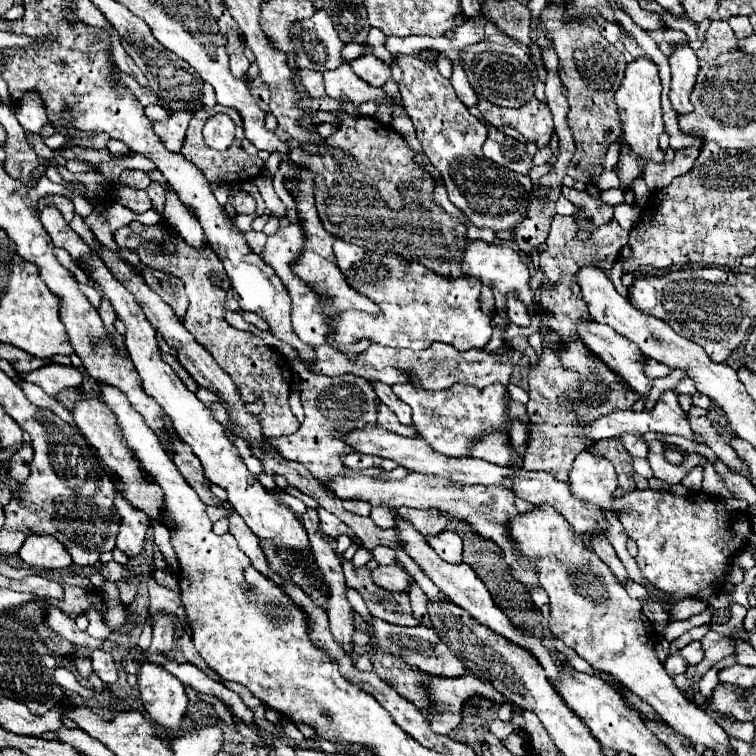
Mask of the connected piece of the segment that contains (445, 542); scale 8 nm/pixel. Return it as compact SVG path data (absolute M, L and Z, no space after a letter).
M443 531L439 535L433 535L431 539L427 539L431 543L431 547L437 551L439 557L451 561L451 563L461 563L461 537L455 531Z

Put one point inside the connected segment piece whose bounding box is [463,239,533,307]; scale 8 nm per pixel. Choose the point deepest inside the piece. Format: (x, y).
(499, 266)

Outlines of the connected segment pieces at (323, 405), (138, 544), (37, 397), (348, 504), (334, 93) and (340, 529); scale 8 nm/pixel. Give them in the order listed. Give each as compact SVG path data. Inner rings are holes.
M351 373L339 377L301 377L301 381L301 403L305 409L305 421L301 429L287 437L271 437L267 443L271 443L281 457L303 463L315 479L327 483L339 473L351 473L351 469L341 463L341 455L351 453L351 447L337 437L365 425L377 425L377 395L367 381Z
M111 475L111 479L113 479L113 485L115 485L115 489L117 489L115 511L117 511L117 513L121 515L121 519L123 519L115 547L117 547L119 551L123 551L129 559L133 559L133 557L137 557L137 555L141 553L141 549L143 549L145 533L147 533L147 529L149 529L149 519L147 519L147 515L143 515L141 511L137 511L135 507L131 507L131 505L123 499L123 495L121 495L121 491L119 491L117 479L115 479L113 475Z
M21 381L21 387L23 387L27 399L29 399L33 405L37 405L37 407L45 407L45 409L53 411L53 413L59 415L63 421L67 421L71 427L75 427L75 421L73 421L71 413L69 413L69 411L67 411L67 409L65 409L65 407L63 407L55 397L47 395L41 387L31 385L31 383L25 383L25 381Z
M349 499L349 501L343 501L343 507L347 509L347 511L351 511L351 513L355 513L355 515L369 515L369 511L371 511L371 507L369 507L369 503L363 503L363 501L359 501L359 499Z
M343 63L343 67L323 73L323 85L325 85L325 93L335 99L347 97L355 101L355 105L361 105L365 101L377 101L377 103L389 101L391 107L395 107L395 101L387 97L381 87L371 87L369 83L363 83L361 79L357 79L357 75L351 71L347 63Z
M323 507L317 509L317 515L319 515L319 519L321 519L321 531L323 531L329 539L337 539L337 537L343 535L343 533L347 533L347 535L353 537L351 529L345 527L345 525L335 517L335 515L331 515L331 513L325 511Z

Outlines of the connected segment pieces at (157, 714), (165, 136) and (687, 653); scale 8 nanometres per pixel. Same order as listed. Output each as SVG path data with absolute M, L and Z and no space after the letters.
M143 659L139 667L139 691L151 721L165 731L177 731L181 727L187 711L187 693L175 675Z
M175 111L167 121L153 123L153 131L161 137L163 145L169 151L181 151L185 131L187 131L192 116L191 111Z
M694 641L684 648L680 649L680 654L691 663L701 663L703 661L703 647L701 647L701 641Z

